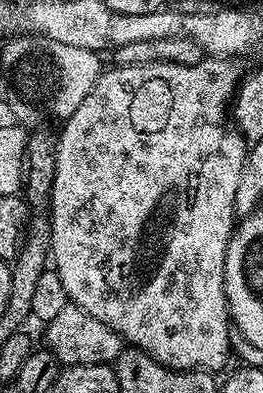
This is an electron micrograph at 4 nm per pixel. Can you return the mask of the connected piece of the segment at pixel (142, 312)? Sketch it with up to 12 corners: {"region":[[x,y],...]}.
{"region":[[240,64],[106,68],[52,268],[169,369],[229,361]]}

